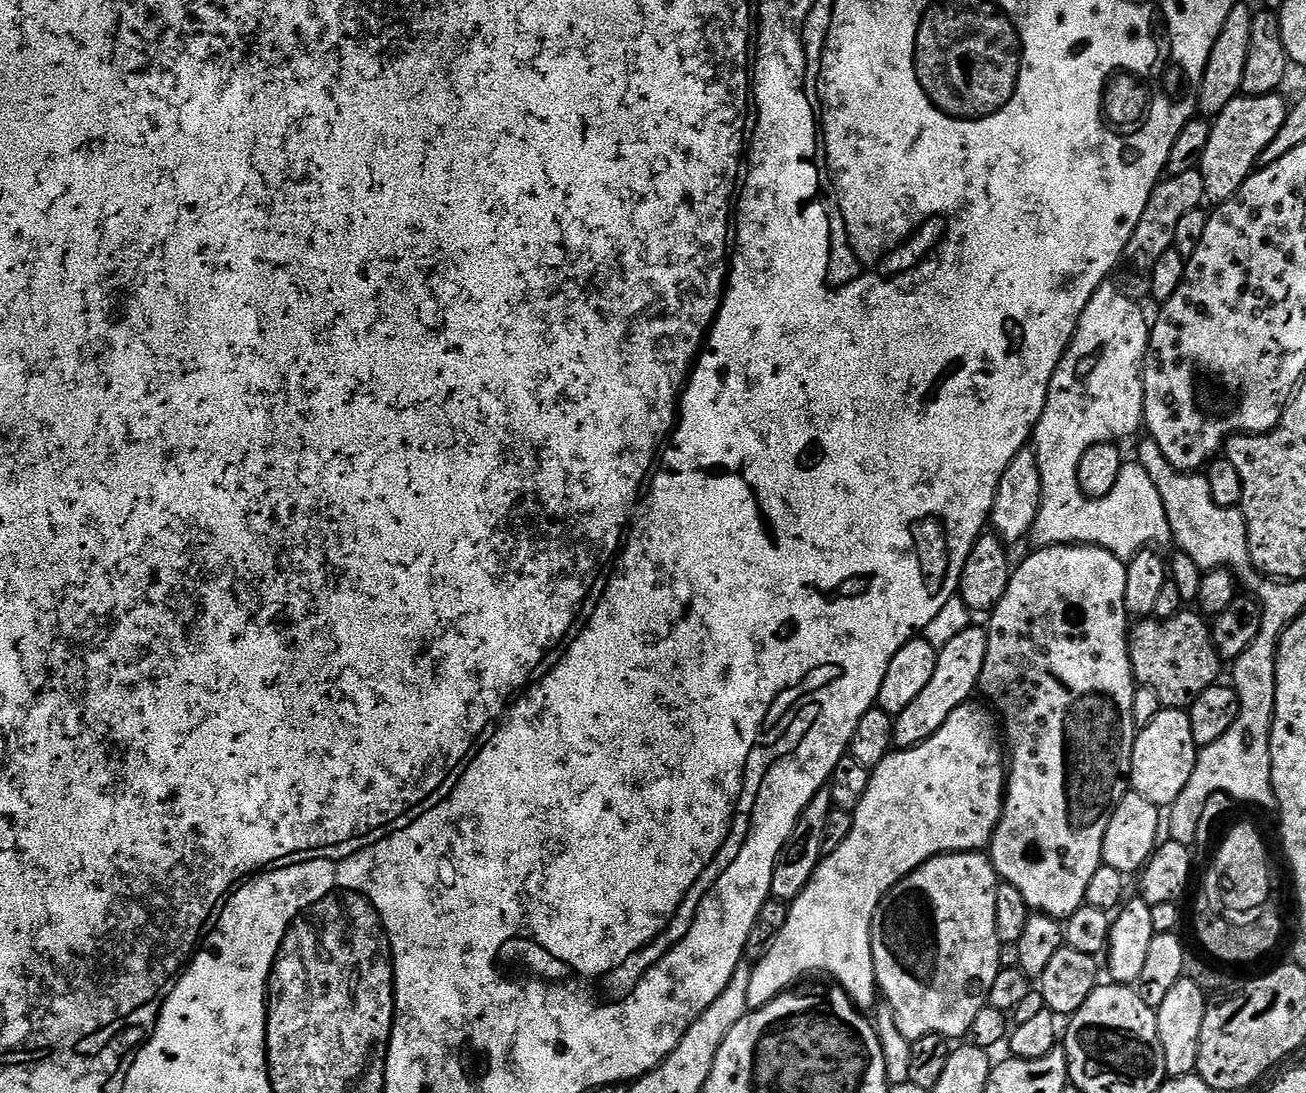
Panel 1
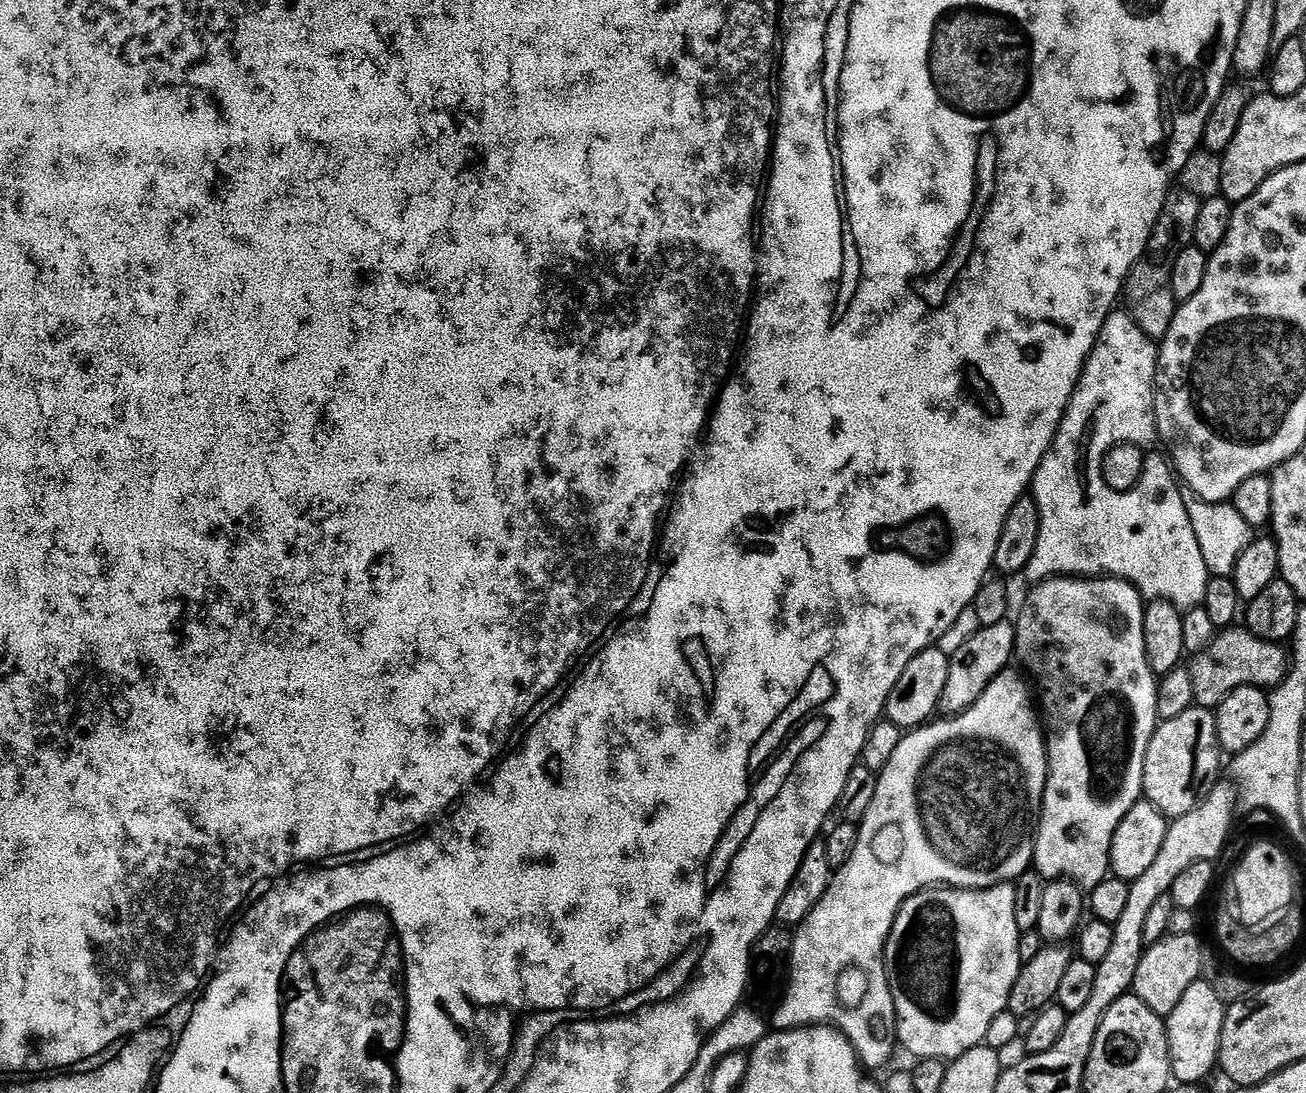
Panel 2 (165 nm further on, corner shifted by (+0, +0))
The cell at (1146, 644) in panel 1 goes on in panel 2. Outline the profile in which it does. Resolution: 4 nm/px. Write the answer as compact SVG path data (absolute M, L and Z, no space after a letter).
M1229 626L1217 631L1207 646L1191 657L1192 664L1189 663L1187 665L1190 682L1194 684L1194 698L1199 707L1215 710L1230 693L1238 690L1242 686L1254 686L1255 688L1271 690L1283 680L1284 673L1288 670L1290 656L1285 649L1283 652L1283 647L1281 647L1280 644L1258 638L1255 634L1248 631L1247 627L1236 627L1237 626Z

